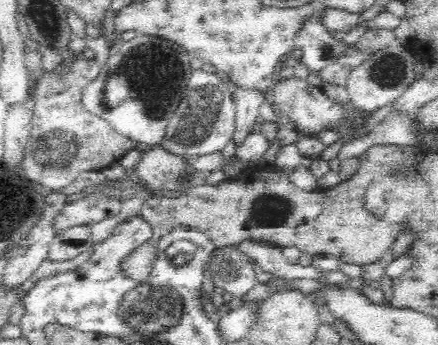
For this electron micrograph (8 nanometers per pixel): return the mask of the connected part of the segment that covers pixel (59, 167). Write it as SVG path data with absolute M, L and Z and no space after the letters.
M82 57L71 67L71 74L65 82L58 82L56 76L50 76L50 74L45 73L34 87L30 137L21 169L24 177L35 185L40 183L48 191L60 192L69 183L73 183L82 171L102 170L110 164L118 162L128 151L136 149L137 141L118 133L107 121L86 111L86 108L83 106L83 89L89 83L98 79L101 68L102 66L98 65L94 59L87 60L85 57Z

